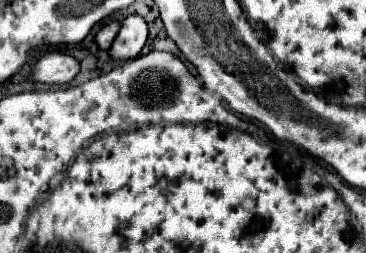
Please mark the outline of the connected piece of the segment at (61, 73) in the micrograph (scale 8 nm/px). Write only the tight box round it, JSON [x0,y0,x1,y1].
[27,52,79,84]

